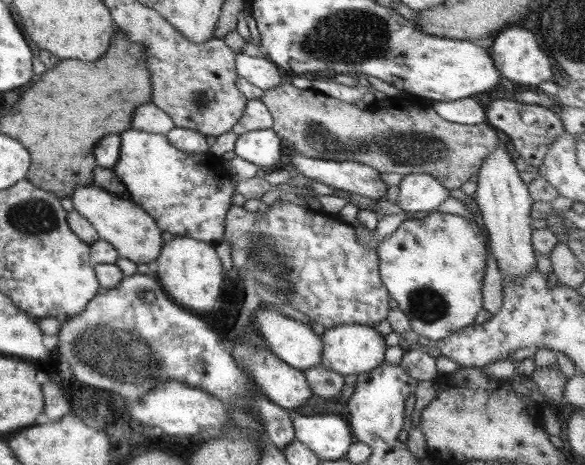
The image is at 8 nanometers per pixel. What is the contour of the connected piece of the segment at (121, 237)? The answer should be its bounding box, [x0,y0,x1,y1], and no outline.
[70,183,164,265]

